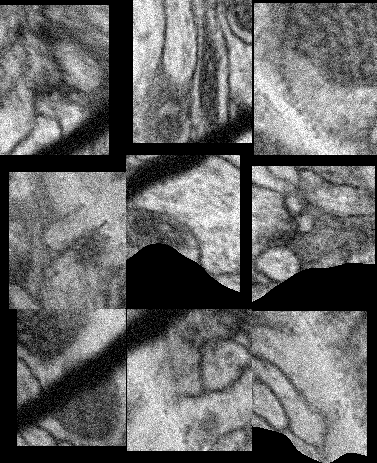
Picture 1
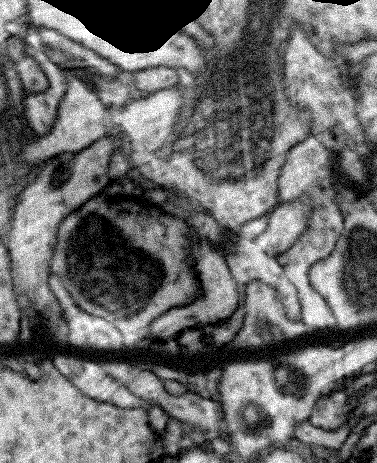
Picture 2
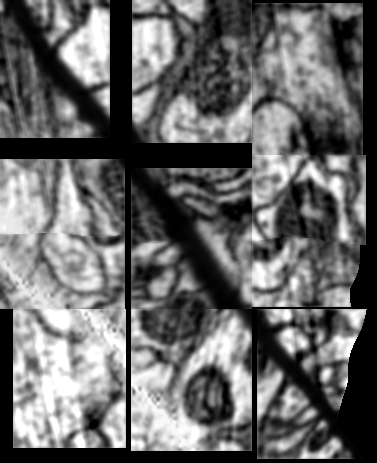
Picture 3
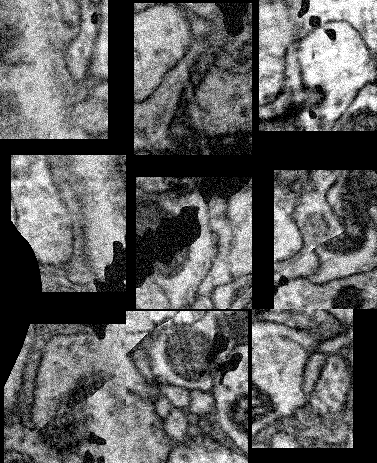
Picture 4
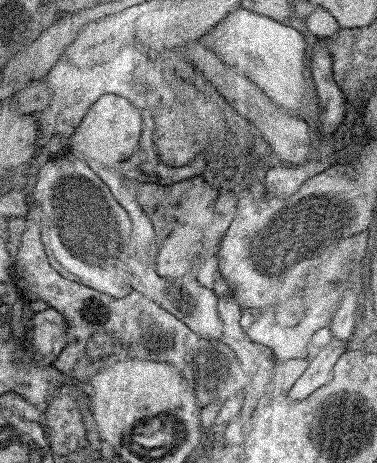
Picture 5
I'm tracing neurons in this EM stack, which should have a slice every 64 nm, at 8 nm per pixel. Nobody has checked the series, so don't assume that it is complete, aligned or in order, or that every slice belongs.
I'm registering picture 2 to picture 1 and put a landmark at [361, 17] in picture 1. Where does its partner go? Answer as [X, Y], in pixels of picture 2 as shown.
[236, 119]

